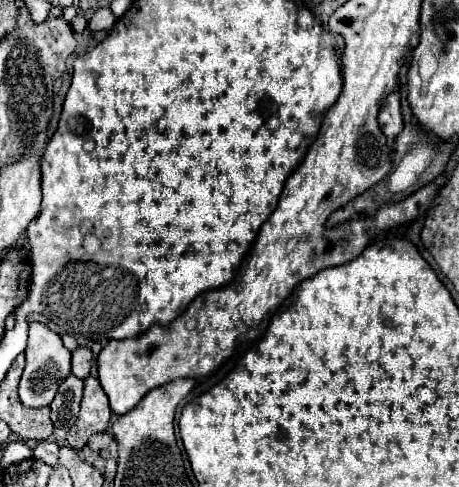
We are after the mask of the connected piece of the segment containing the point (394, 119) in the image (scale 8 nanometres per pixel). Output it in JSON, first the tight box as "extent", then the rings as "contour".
{"extent":[379,91,403,139],"contour":[[[397,91],[387,95],[385,103],[381,105],[379,127],[387,135],[387,139],[395,139],[401,133],[403,119],[401,119],[401,103],[399,103],[399,93]]]}

